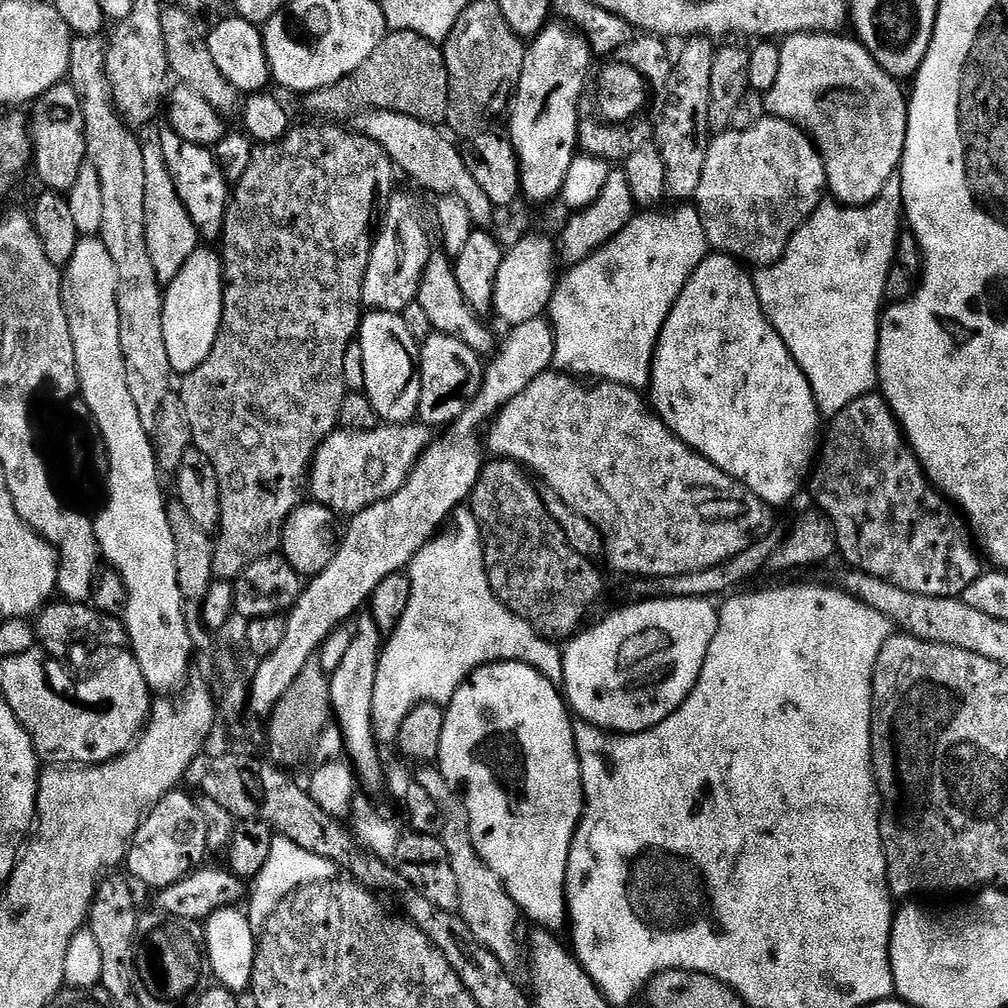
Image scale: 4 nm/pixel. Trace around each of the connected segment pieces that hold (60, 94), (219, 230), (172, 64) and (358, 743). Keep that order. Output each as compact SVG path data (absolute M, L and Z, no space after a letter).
M61 82L46 90L31 105L30 135L32 137L31 167L49 192L67 193L78 182L78 174L88 159L86 121L82 118L82 102L74 94L74 86Z
M167 126L161 128L158 143L162 150L162 158L166 158L166 170L170 170L174 190L178 190L182 206L186 206L186 214L190 214L190 222L194 222L201 241L219 241L224 235L224 215L230 199L230 185L224 177L224 169L216 159L213 149L194 146L194 142L178 138L174 129Z
M165 6L162 10L162 38L166 38L166 58L168 59L168 71L179 83L186 85L194 94L210 102L214 110L222 114L229 114L241 107L242 94L226 78L222 78L222 70L214 63L208 45L209 29L199 24L193 13Z
M359 615L354 624L349 651L342 658L341 665L329 677L333 719L342 735L345 753L354 768L360 764L360 760L382 759L382 752L378 749L380 744L374 731L373 700L383 644L383 633L378 630L372 616Z

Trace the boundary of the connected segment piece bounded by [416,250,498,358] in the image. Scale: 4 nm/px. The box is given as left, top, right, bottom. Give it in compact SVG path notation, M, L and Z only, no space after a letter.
M443 250L433 251L428 260L416 295L416 303L422 306L422 310L426 310L433 332L450 334L450 338L458 338L458 342L466 342L466 346L470 346L470 350L474 350L481 358L491 357L497 351L498 336L496 340L495 334L480 321L483 320L481 313L475 312L466 302L462 289L458 286L453 261Z

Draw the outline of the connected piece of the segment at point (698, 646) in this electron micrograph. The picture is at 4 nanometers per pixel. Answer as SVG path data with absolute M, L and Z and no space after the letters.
M643 600L610 613L593 628L577 632L563 649L562 692L569 709L587 724L617 734L645 732L670 718L694 690L706 662L710 642L720 625L720 613L714 605L712 600Z

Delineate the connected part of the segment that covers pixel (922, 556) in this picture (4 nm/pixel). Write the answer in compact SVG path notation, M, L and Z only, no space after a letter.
M873 390L862 398L854 398L854 402L850 402L850 406L846 406L846 410L831 417L829 424L832 425L829 428L827 425L826 431L823 433L822 447L819 449L818 459L815 461L814 471L810 476L810 492L812 488L812 496L816 499L815 507L827 516L829 522L832 523L833 530L836 531L836 551L839 559L844 559L848 563L849 569L874 574L874 578L882 578L882 582L890 582L890 586L898 586L898 590L910 590L910 594L926 594L926 598L963 597L966 586L970 586L970 582L974 582L982 575L981 553L974 547L973 541L966 531L965 521L956 505L946 499L944 493L929 480L928 475L924 472L919 458L916 457L914 450L908 445L907 438L904 437L903 428L900 427L896 416L892 413L892 407L887 404L883 395L879 391Z

